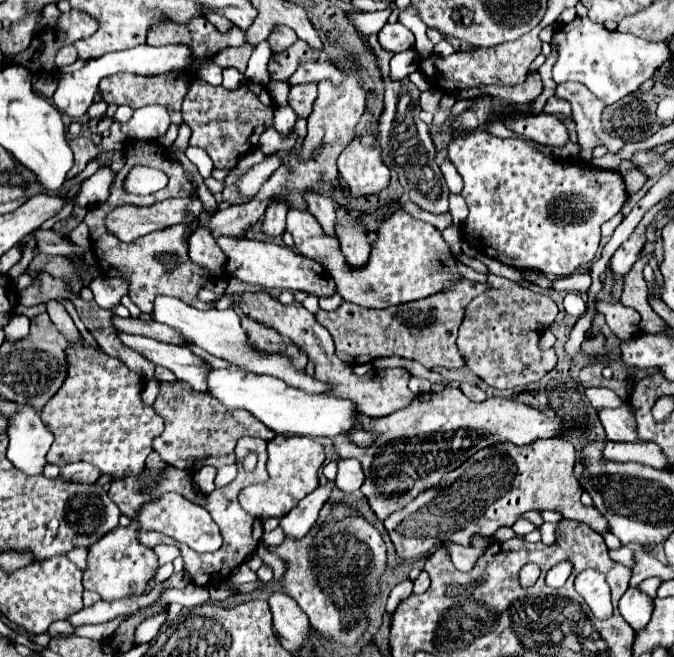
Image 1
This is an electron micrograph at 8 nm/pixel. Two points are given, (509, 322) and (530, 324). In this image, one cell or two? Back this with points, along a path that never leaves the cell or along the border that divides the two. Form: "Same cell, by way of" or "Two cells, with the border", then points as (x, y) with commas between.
Same cell, by way of (519, 324)

